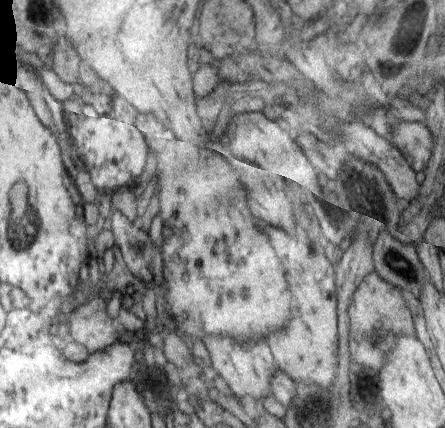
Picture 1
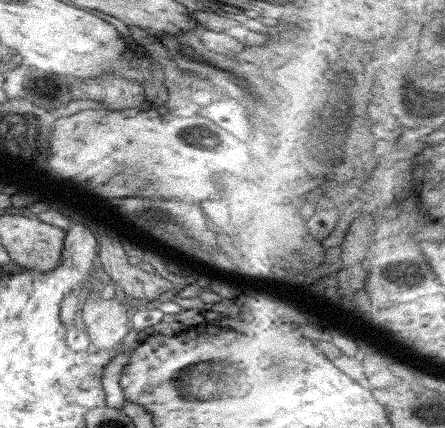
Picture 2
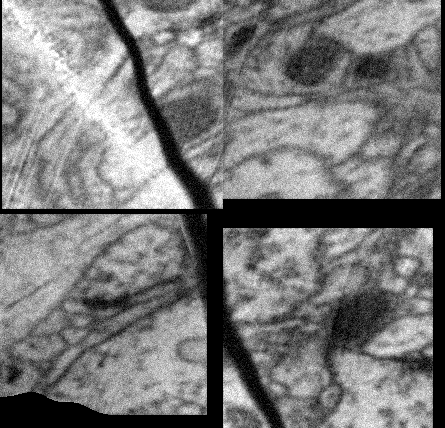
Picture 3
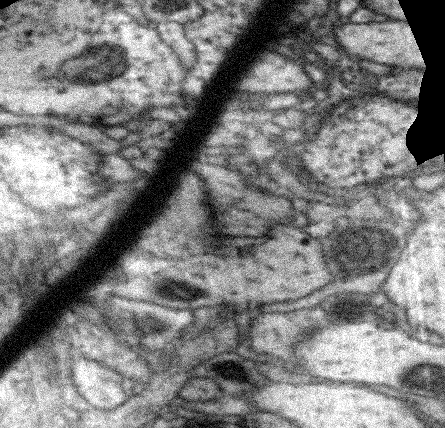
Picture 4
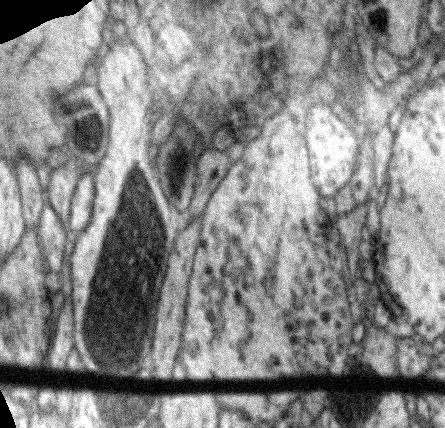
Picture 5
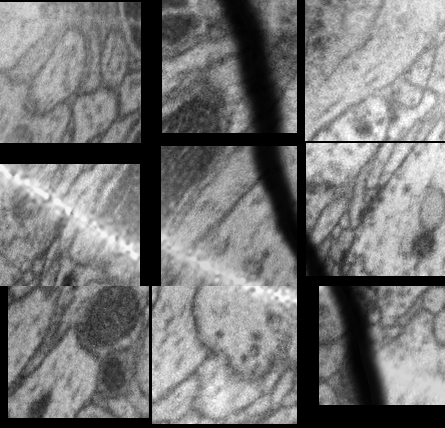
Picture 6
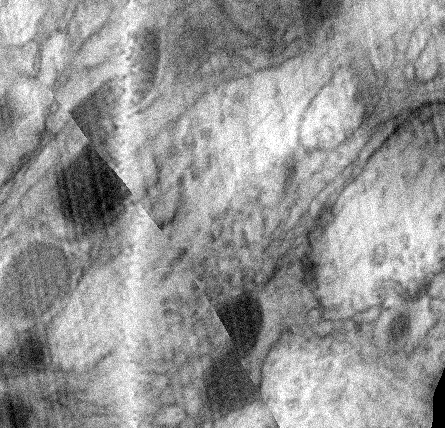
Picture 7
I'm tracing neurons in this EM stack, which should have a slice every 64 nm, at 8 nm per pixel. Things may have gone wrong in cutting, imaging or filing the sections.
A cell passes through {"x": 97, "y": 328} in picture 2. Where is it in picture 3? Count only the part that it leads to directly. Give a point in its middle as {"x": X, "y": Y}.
{"x": 305, "y": 369}

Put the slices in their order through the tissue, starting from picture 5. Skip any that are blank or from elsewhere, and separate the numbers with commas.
5, 7, 6, 3, 1, 4, 2

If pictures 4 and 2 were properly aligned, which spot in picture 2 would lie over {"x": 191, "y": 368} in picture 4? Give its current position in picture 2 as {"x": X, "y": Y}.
{"x": 215, "y": 63}

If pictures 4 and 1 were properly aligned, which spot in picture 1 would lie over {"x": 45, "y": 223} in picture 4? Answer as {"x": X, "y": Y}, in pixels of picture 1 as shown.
{"x": 191, "y": 131}

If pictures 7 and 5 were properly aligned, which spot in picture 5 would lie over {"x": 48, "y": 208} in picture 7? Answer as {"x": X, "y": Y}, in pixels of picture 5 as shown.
{"x": 93, "y": 364}

